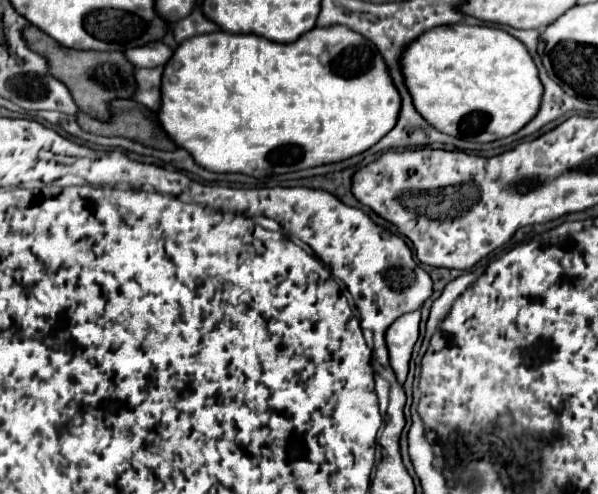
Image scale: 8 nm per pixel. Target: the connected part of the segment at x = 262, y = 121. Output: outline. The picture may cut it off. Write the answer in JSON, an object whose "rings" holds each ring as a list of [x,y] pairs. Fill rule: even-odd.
{"rings":[[[330,26],[330,28],[312,28],[304,36],[300,36],[294,44],[278,44],[270,42],[256,34],[228,34],[228,32],[214,32],[210,36],[194,36],[194,40],[184,40],[174,56],[170,58],[170,64],[164,68],[162,78],[162,108],[158,112],[160,126],[168,132],[168,136],[184,150],[188,150],[194,160],[210,170],[210,172],[242,172],[248,176],[268,176],[270,172],[284,174],[284,172],[296,172],[304,168],[314,168],[330,162],[342,162],[356,154],[362,154],[370,146],[374,146],[378,140],[382,140],[396,124],[398,112],[400,112],[400,94],[392,82],[390,70],[382,58],[382,54],[366,40],[362,34],[344,28],[344,26]]]}

